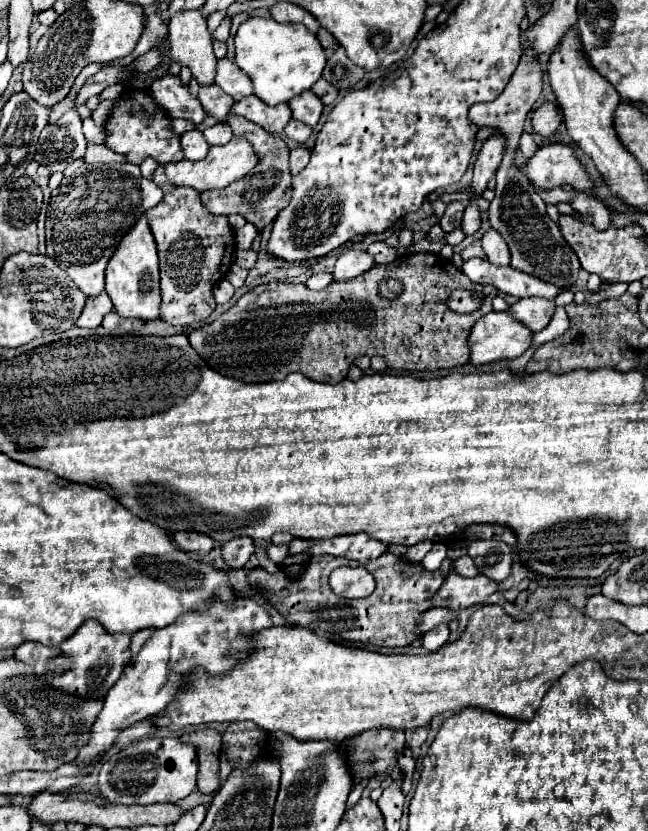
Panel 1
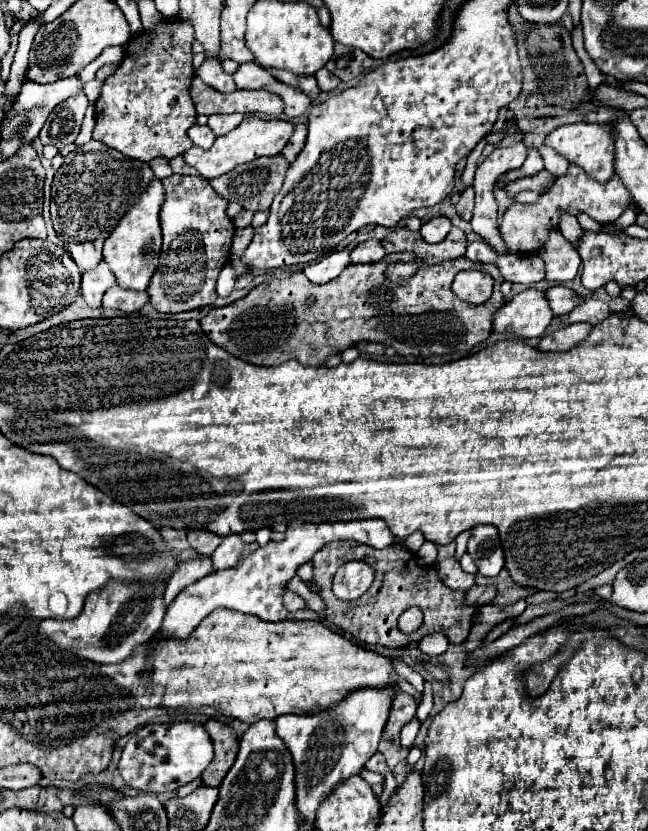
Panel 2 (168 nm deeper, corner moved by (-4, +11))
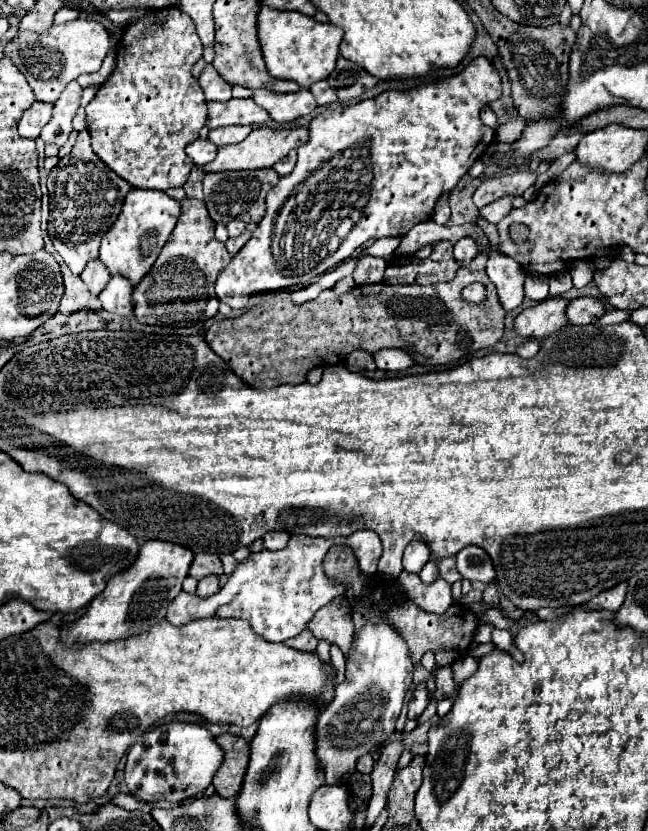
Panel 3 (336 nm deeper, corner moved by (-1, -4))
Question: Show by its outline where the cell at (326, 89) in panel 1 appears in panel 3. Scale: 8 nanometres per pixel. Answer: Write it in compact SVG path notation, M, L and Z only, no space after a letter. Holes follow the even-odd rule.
M321 80L321 82L313 84L309 90L311 90L311 94L315 96L317 106L329 106L329 104L333 104L333 102L337 100L337 96L335 96L333 88L329 88L329 84L327 84L325 80Z

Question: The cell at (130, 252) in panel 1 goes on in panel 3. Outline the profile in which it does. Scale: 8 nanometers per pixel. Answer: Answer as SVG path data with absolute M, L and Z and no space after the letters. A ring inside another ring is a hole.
M137 190L129 192L117 222L109 228L101 242L99 260L105 264L111 276L125 276L133 286L151 270L163 244L173 232L179 218L179 202L171 200L161 190ZM141 248L141 250L139 250Z

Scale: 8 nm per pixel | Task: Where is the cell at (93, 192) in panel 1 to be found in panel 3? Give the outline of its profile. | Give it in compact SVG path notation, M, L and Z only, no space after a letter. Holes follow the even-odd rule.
M81 130L73 152L61 158L59 164L49 172L47 188L51 202L49 238L71 272L79 276L85 270L85 264L97 258L99 244L105 232L115 224L125 196L133 190L133 186L127 180L121 180L121 176L101 162L101 158L91 150L89 132Z

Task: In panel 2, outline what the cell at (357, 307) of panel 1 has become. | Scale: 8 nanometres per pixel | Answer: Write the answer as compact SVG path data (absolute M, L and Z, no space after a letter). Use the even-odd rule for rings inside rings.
M394 253L376 265L348 265L340 277L324 285L312 285L304 273L274 279L254 287L244 299L232 305L210 309L200 325L218 347L246 363L264 367L280 365L288 359L316 367L322 365L326 357L342 353L358 341L376 341L394 347L400 355L414 357L470 351L486 341L492 333L494 313L504 305L504 295L500 291L504 277L498 267L494 263L478 263L460 257L436 267L422 265L402 285L386 277L390 263L410 261L414 261L412 253ZM462 269L478 269L494 277L494 293L486 303L472 305L452 293L452 281ZM308 295L316 299L314 305L306 303Z

